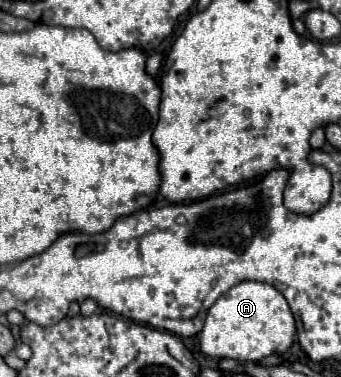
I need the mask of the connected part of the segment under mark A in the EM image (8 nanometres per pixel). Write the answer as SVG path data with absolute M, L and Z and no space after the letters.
M243 281L223 293L207 311L201 331L201 351L209 357L259 361L269 355L285 355L295 339L295 319L285 297L269 283Z

